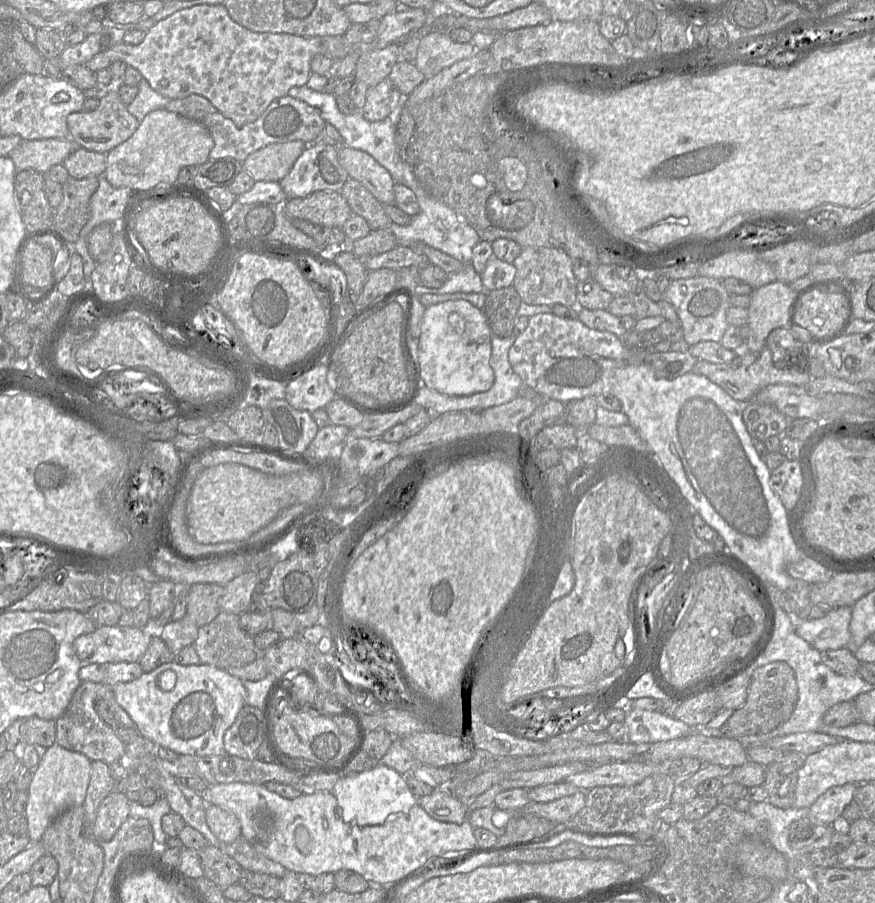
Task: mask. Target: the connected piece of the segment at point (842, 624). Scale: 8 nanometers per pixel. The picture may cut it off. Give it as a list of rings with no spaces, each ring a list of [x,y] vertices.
[[[851,606],[832,608],[818,619],[797,619],[796,633],[818,651],[848,646],[850,640]]]

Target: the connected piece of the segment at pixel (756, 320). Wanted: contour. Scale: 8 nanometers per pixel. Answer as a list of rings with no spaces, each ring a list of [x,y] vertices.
[[[781,281],[753,290],[747,325],[759,345],[766,346],[766,339],[773,330],[789,326],[794,292],[788,284]]]

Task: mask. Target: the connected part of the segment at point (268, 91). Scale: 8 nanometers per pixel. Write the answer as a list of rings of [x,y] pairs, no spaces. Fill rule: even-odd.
[[[197,5],[191,8],[184,8],[174,12],[168,17],[157,22],[152,28],[150,28],[145,35],[144,40],[137,44],[117,44],[111,48],[96,54],[90,59],[85,66],[97,72],[98,70],[107,69],[110,64],[115,61],[123,61],[127,66],[137,69],[142,77],[150,84],[150,86],[160,93],[161,95],[169,98],[184,98],[190,94],[202,95],[207,98],[218,111],[226,118],[231,119],[237,125],[244,125],[254,122],[270,105],[270,103],[280,97],[288,95],[288,91],[295,86],[304,86],[307,84],[309,76],[312,73],[311,60],[315,55],[321,54],[331,59],[343,58],[350,53],[360,53],[365,47],[378,47],[384,46],[377,43],[373,44],[351,44],[343,36],[324,36],[324,37],[303,37],[291,35],[288,33],[270,33],[270,32],[254,32],[251,31],[231,19],[226,8],[221,5]]]

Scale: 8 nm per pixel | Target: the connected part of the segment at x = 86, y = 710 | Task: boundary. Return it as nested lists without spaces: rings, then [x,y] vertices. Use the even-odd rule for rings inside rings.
[[[81,682],[74,692],[64,714],[56,721],[56,742],[58,745],[75,752],[80,752],[91,761],[103,761],[107,764],[126,761],[126,745],[115,732],[107,726],[95,711],[96,700],[105,700],[118,719],[118,722],[128,728],[135,728],[135,723],[129,714],[118,704],[113,686],[106,683]]]

